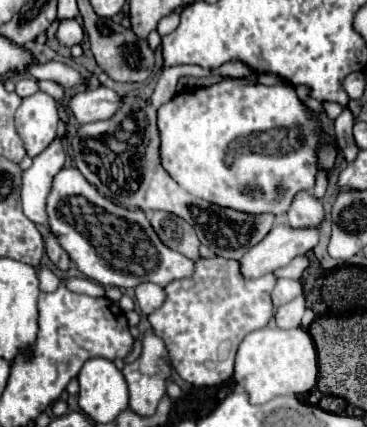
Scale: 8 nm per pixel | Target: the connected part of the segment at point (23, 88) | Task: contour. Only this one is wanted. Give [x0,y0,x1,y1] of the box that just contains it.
[16,78,38,98]

